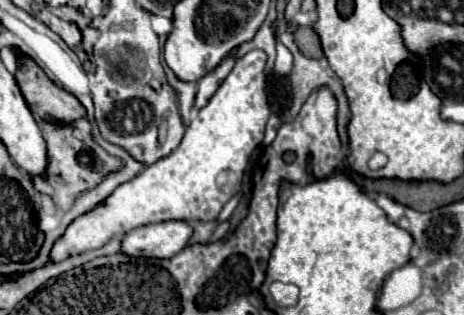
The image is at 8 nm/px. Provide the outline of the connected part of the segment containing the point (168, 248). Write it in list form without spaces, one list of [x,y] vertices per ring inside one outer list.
[[[164,220],[158,224],[144,224],[124,236],[122,252],[128,252],[128,256],[168,258],[178,254],[188,244],[192,232],[192,222],[186,220]]]

